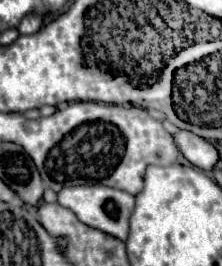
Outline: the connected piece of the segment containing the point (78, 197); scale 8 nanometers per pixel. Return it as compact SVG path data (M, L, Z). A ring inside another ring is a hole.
M102 184L72 186L72 188L62 188L58 192L58 204L62 204L64 208L70 208L82 224L126 242L126 238L128 238L128 220L134 212L134 196L132 194L116 190L116 188L102 186Z

